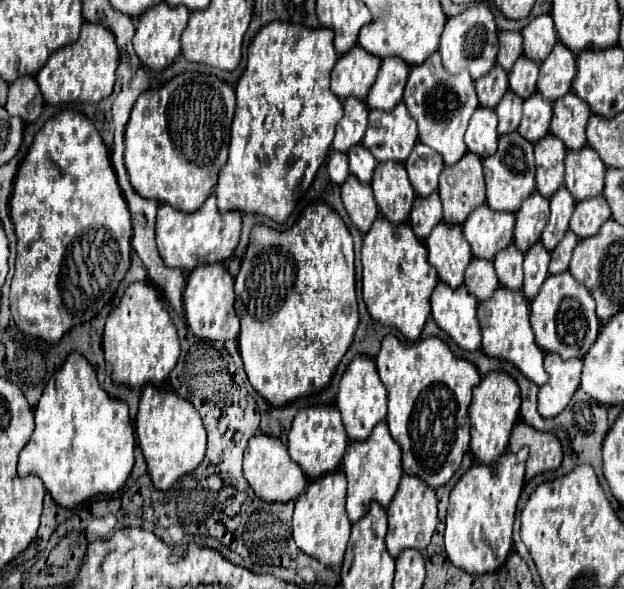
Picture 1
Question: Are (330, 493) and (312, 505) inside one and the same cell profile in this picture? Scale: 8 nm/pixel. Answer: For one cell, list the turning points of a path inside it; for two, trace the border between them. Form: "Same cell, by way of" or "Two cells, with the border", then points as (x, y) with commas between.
Same cell, by way of (323, 505)

